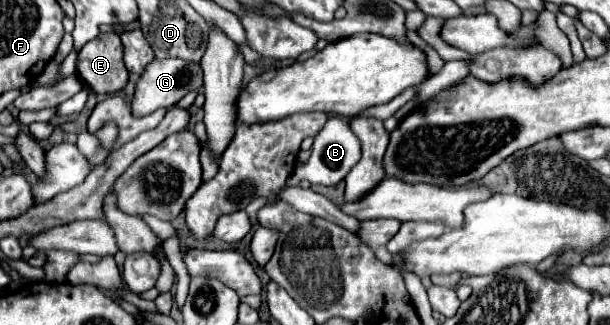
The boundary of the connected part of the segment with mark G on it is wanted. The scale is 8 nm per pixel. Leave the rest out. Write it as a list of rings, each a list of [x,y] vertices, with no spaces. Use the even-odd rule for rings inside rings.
[[[155,59],[153,63],[149,63],[149,67],[145,67],[135,85],[135,95],[131,99],[133,115],[149,115],[159,107],[175,105],[183,95],[201,87],[203,87],[203,75],[199,63],[189,63],[183,59],[163,59],[163,61]]]

